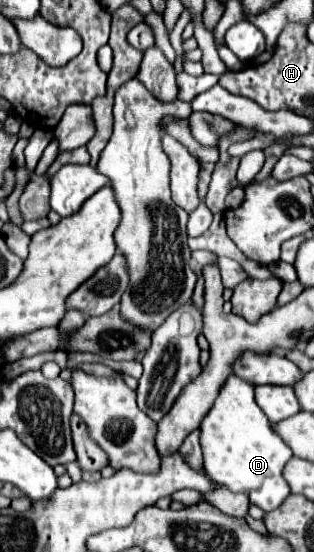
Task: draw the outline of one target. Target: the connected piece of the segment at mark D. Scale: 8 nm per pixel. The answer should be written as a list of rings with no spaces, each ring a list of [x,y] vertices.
[[[230,375],[226,379],[212,409],[206,413],[206,417],[200,423],[200,445],[204,453],[204,471],[208,473],[208,477],[220,485],[226,485],[230,491],[246,493],[250,497],[250,503],[258,505],[262,511],[274,511],[290,495],[288,483],[284,483],[282,477],[282,469],[284,463],[288,463],[288,459],[292,457],[292,451],[272,431],[272,423],[254,401],[254,385],[250,385],[248,381],[236,375]]]

